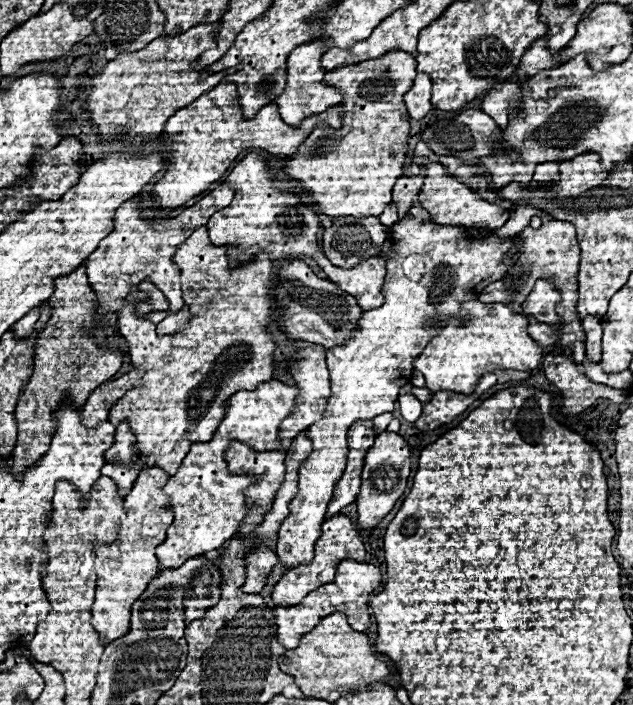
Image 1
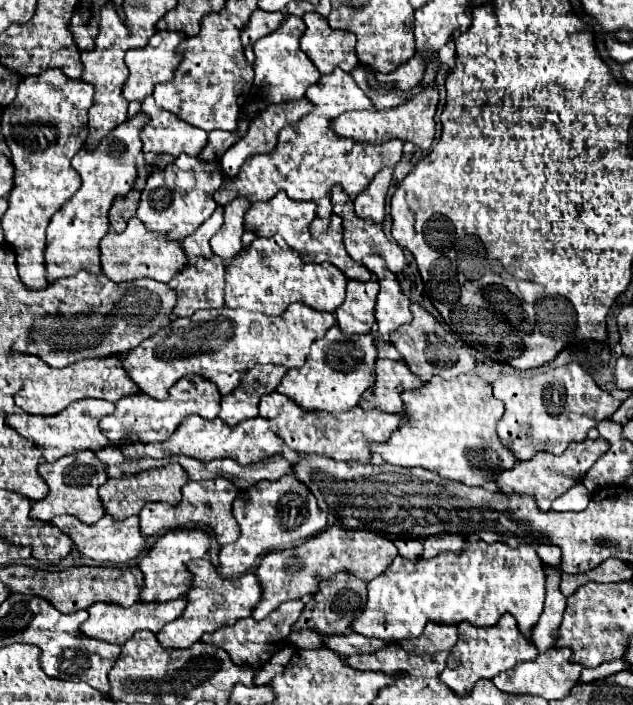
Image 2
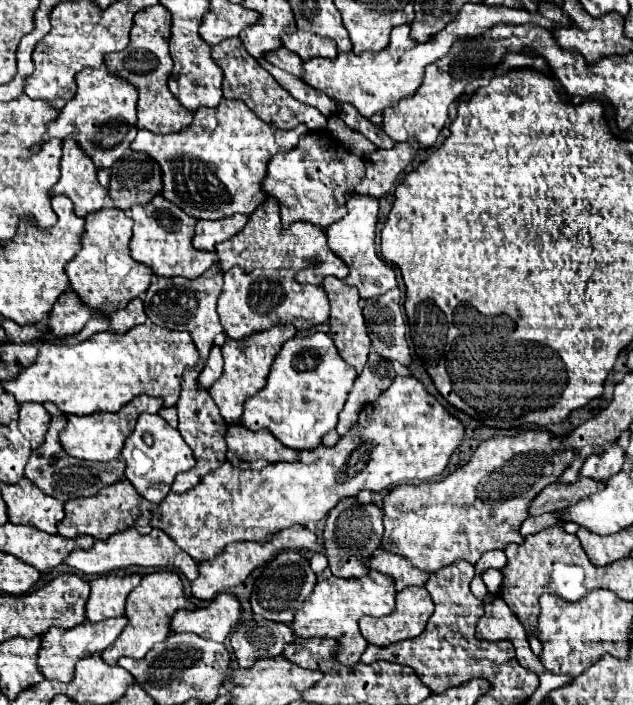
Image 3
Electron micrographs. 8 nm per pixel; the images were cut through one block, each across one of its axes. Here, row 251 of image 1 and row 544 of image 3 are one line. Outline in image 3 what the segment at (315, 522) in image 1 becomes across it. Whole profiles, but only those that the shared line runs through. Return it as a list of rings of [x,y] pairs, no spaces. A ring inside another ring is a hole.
[[[522,430],[516,436],[492,436],[482,440],[474,450],[468,464],[452,472],[444,482],[424,482],[418,486],[396,486],[384,498],[384,538],[382,548],[396,552],[412,562],[412,566],[424,572],[436,572],[454,560],[462,558],[472,564],[478,558],[496,548],[506,548],[508,544],[522,544],[520,534],[522,522],[528,518],[528,504],[544,490],[548,484],[558,482],[562,472],[578,458],[578,452],[556,452],[562,440],[550,430]]]

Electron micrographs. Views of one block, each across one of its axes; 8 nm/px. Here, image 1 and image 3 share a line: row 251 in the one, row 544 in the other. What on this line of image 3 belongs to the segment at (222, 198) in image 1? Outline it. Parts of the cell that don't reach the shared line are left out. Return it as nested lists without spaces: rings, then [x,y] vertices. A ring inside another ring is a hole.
[[[128,528],[128,532],[116,532],[108,540],[96,540],[94,548],[90,550],[74,550],[64,562],[86,574],[106,574],[116,568],[138,564],[138,566],[174,568],[180,574],[184,574],[190,582],[196,580],[198,576],[198,564],[180,546],[176,546],[176,542],[172,542],[172,538],[166,536],[166,532],[160,532],[158,528],[154,528],[150,534],[140,534],[134,528]]]

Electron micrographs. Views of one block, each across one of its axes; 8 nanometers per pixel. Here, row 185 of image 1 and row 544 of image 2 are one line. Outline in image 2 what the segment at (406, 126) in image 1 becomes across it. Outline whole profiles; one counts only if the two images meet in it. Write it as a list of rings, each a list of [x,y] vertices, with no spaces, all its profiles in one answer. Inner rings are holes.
[[[330,526],[324,532],[306,538],[306,542],[296,548],[268,552],[256,570],[264,588],[264,596],[256,610],[252,612],[252,618],[264,620],[282,602],[300,600],[306,594],[308,596],[316,594],[320,582],[332,578],[338,572],[348,572],[364,582],[370,582],[372,578],[380,576],[380,572],[384,572],[396,556],[398,548],[384,534],[370,530],[346,530],[340,526]]]

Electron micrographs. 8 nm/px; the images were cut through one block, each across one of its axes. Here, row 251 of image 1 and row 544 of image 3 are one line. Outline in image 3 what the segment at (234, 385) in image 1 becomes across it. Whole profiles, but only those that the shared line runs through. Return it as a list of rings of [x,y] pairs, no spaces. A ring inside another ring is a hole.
[[[396,376],[392,386],[384,390],[362,412],[358,422],[338,440],[336,446],[316,446],[314,450],[302,450],[296,462],[276,462],[262,470],[240,470],[230,462],[202,476],[200,484],[184,494],[170,492],[158,506],[152,508],[152,526],[164,530],[184,552],[196,562],[208,560],[222,552],[230,542],[254,540],[266,542],[272,534],[292,524],[310,524],[322,520],[342,498],[356,496],[360,490],[380,492],[396,484],[408,484],[412,480],[432,480],[440,476],[452,456],[452,452],[464,440],[464,424],[452,416],[414,376]]]

